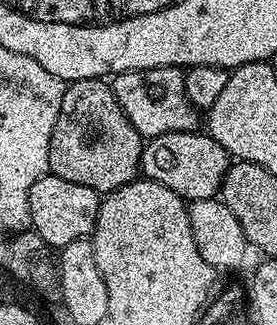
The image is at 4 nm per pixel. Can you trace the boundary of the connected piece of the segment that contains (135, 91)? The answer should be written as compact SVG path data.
M170 65L156 69L126 69L124 73L114 74L110 82L121 111L133 123L133 127L145 139L166 133L190 133L201 125L200 114L189 103L183 82L184 70Z

